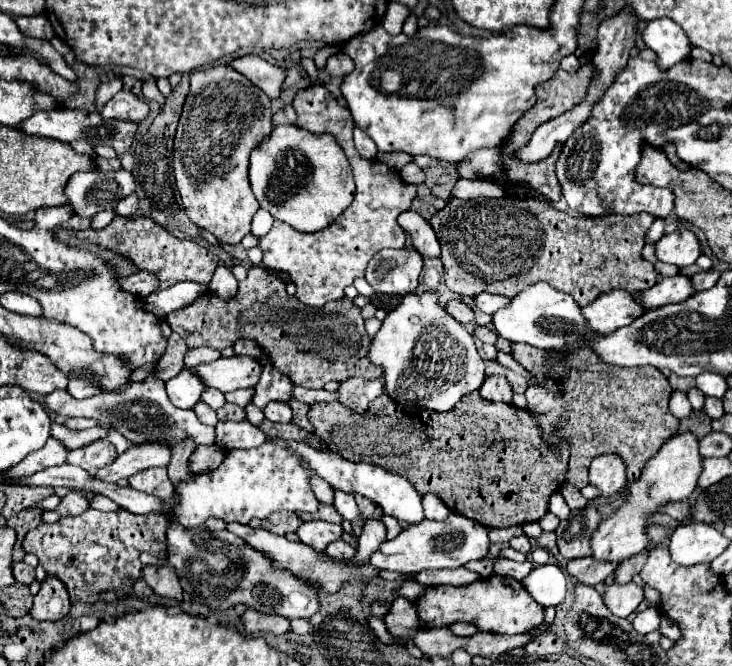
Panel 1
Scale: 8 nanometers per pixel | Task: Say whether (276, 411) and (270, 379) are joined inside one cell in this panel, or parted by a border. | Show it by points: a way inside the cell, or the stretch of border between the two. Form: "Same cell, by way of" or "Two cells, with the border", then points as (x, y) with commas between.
Two cells, with the border (263, 410), (266, 408), (266, 405), (268, 405), (268, 403), (271, 403), (272, 401), (288, 402)

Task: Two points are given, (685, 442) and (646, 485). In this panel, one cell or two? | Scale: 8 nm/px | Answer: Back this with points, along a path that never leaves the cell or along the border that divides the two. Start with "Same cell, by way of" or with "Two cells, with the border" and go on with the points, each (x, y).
Same cell, by way of (663, 464)

